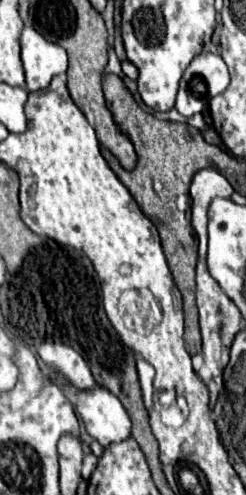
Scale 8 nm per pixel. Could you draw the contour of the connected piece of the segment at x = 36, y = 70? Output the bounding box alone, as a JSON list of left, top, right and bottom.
[20,27,68,91]

